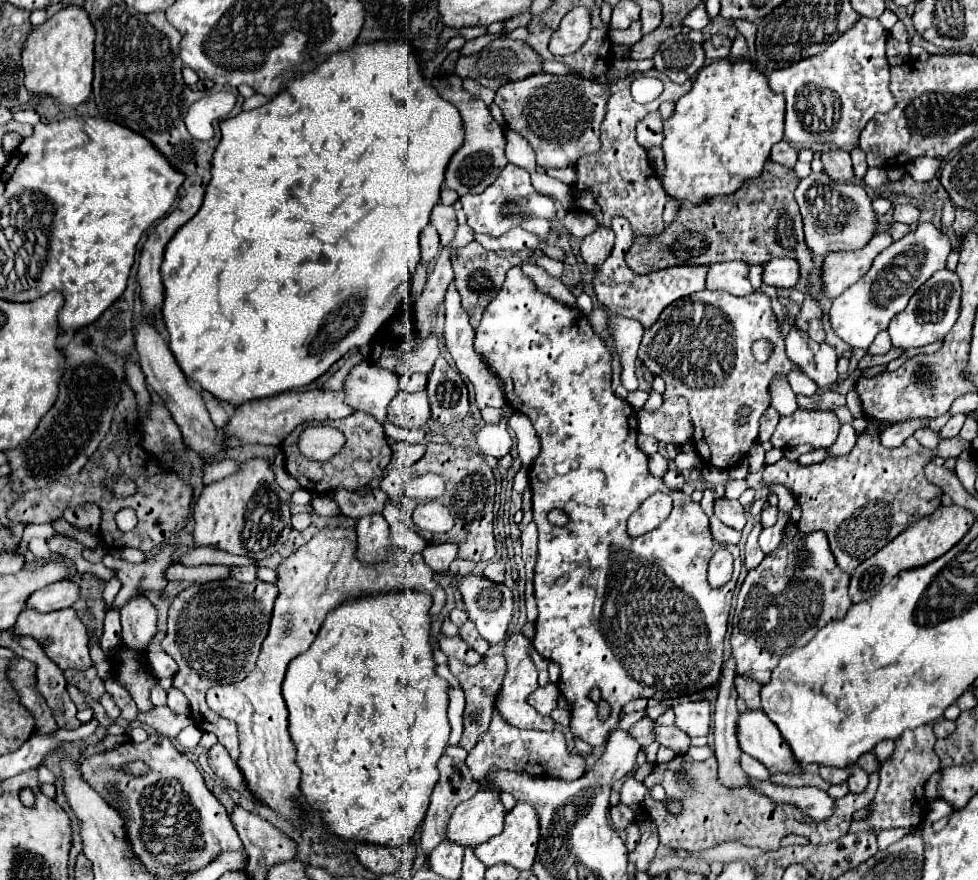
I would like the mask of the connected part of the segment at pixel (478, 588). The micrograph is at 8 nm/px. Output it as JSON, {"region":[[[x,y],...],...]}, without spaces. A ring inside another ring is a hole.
{"region":[[[467,575],[459,581],[469,619],[489,643],[501,643],[513,615],[513,595],[505,585],[497,585],[485,577]]]}

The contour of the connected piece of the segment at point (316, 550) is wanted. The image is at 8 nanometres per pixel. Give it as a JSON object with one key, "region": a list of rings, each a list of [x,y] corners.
{"region":[[[325,527],[317,531],[307,545],[283,561],[277,569],[279,597],[275,601],[269,635],[263,641],[261,653],[257,657],[257,667],[243,681],[233,685],[215,685],[207,691],[207,705],[221,717],[233,719],[237,723],[241,749],[237,767],[245,775],[245,787],[251,791],[255,801],[273,809],[283,819],[293,821],[295,827],[307,823],[307,809],[301,803],[301,773],[295,765],[295,749],[287,729],[287,707],[281,695],[281,683],[291,659],[311,647],[325,621],[325,615],[345,601],[377,593],[419,591],[433,597],[431,615],[439,615],[445,607],[445,591],[439,583],[435,583],[433,571],[421,555],[393,547],[391,561],[387,565],[383,563],[369,567],[357,561],[355,549],[355,527]]]}

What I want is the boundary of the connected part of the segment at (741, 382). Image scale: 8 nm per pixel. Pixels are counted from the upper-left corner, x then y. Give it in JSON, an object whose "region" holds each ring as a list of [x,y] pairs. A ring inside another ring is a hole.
{"region":[[[703,289],[697,293],[697,297],[685,297],[669,305],[657,323],[645,331],[641,347],[639,347],[639,359],[643,365],[653,373],[665,379],[667,391],[663,397],[685,397],[691,407],[691,419],[693,419],[693,443],[699,453],[699,457],[715,467],[715,469],[729,469],[737,465],[741,459],[745,459],[749,447],[757,441],[759,433],[759,419],[765,413],[765,409],[771,405],[769,395],[769,381],[773,375],[797,369],[795,363],[791,363],[785,355],[785,341],[781,339],[779,323],[771,309],[771,299],[765,293],[751,293],[745,297],[735,297],[731,293],[723,291],[709,291]],[[757,339],[767,339],[773,345],[773,353],[765,363],[757,363],[753,357],[753,343]],[[749,407],[751,413],[747,415],[745,423],[739,423],[739,409]]]}

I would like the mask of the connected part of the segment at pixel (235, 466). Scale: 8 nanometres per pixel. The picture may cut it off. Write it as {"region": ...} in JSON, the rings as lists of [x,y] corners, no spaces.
{"region":[[[222,460],[204,469],[203,482],[205,485],[235,474],[240,469],[240,462],[234,460]]]}

